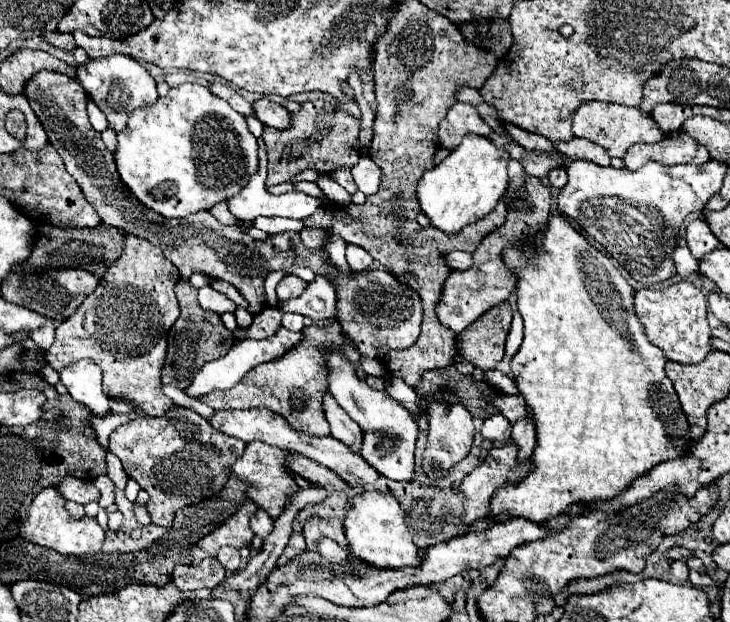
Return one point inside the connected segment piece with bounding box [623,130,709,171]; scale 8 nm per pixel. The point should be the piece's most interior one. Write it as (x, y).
(676, 148)

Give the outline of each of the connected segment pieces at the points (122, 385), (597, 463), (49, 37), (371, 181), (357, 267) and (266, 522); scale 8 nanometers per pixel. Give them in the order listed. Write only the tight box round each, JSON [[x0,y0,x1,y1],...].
[[47,235,179,417],[489,213,693,525],[43,31,77,51],[353,157,381,195],[347,245,373,271],[251,509,273,539]]

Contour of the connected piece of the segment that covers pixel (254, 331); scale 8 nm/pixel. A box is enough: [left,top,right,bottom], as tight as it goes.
[245,307,283,339]

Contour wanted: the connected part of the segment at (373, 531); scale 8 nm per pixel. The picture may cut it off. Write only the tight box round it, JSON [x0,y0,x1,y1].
[343,491,419,569]

